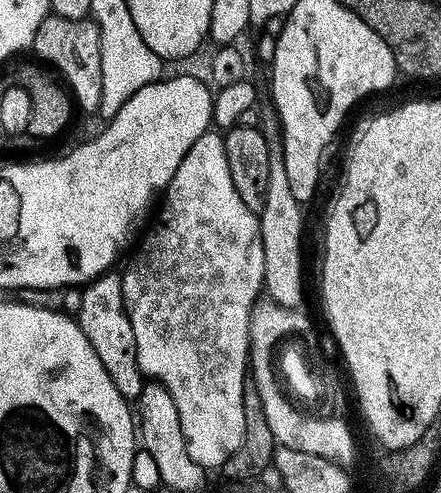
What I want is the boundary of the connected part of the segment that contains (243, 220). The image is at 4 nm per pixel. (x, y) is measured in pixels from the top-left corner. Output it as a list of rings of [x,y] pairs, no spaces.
[[[209,129],[209,130],[206,130],[206,131],[204,131],[204,132],[203,132],[203,133],[202,133],[202,137],[198,137],[198,141],[194,141],[194,145],[190,145],[190,149],[189,149],[189,150],[188,150],[188,152],[187,152],[187,153],[186,153],[186,157],[182,157],[182,165],[178,165],[178,169],[177,169],[177,170],[176,170],[176,172],[175,172],[175,173],[174,173],[174,177],[173,177],[173,178],[172,178],[172,179],[171,179],[171,180],[170,180],[170,181],[169,181],[169,183],[168,183],[168,186],[167,186],[167,187],[165,187],[165,188],[164,188],[164,190],[163,190],[163,192],[162,192],[162,200],[163,200],[163,199],[164,199],[164,204],[162,204],[162,205],[161,205],[161,207],[160,207],[160,216],[158,216],[158,217],[157,217],[157,219],[156,219],[156,227],[152,227],[152,228],[150,228],[150,229],[149,229],[149,231],[148,231],[148,236],[146,236],[146,237],[145,237],[145,239],[144,239],[144,240],[142,240],[142,241],[141,241],[141,243],[140,243],[140,248],[138,248],[138,249],[137,249],[137,251],[136,251],[136,259],[132,259],[132,260],[130,260],[130,261],[129,261],[129,263],[128,263],[128,268],[126,268],[126,269],[125,269],[125,271],[122,271],[122,276],[121,276],[121,278],[120,278],[120,279],[121,279],[121,281],[122,281],[122,297],[123,297],[123,298],[124,298],[124,308],[125,308],[125,309],[126,309],[126,313],[127,313],[127,314],[128,314],[128,316],[129,316],[129,317],[130,317],[130,326],[131,326],[131,328],[133,328],[133,329],[134,329],[134,345],[135,345],[135,346],[136,346],[136,352],[137,352],[137,353],[138,353],[138,365],[139,365],[139,366],[140,366],[140,371],[141,371],[141,372],[142,372],[142,373],[143,373],[143,374],[144,374],[144,376],[146,376],[146,377],[147,377],[147,378],[148,378],[148,379],[149,379],[149,380],[152,380],[152,381],[155,381],[155,382],[158,382],[158,383],[161,383],[161,385],[162,385],[162,386],[163,386],[163,387],[164,387],[164,388],[165,388],[165,389],[166,389],[166,390],[167,390],[167,391],[168,391],[168,392],[169,392],[169,393],[170,393],[170,397],[174,397],[174,405],[178,405],[178,421],[179,421],[179,422],[180,422],[180,424],[181,424],[181,425],[182,425],[182,437],[184,437],[184,438],[185,438],[185,439],[186,439],[186,449],[187,449],[187,450],[188,450],[188,452],[189,452],[189,453],[190,453],[190,457],[194,457],[194,461],[198,461],[198,465],[202,465],[202,466],[203,466],[203,467],[204,467],[204,468],[206,468],[206,469],[212,469],[212,467],[216,467],[216,469],[220,469],[220,468],[223,468],[223,466],[224,466],[224,463],[225,463],[225,461],[226,461],[226,460],[228,460],[228,458],[230,458],[230,456],[232,456],[232,454],[233,454],[233,453],[234,453],[234,449],[238,449],[238,445],[242,445],[242,437],[243,437],[243,436],[244,436],[244,434],[245,434],[245,433],[246,433],[246,413],[245,413],[245,412],[244,412],[244,401],[245,401],[245,398],[246,398],[246,392],[244,392],[244,383],[245,383],[245,387],[246,387],[246,380],[247,380],[247,379],[248,379],[248,378],[249,378],[249,375],[250,375],[250,364],[249,364],[249,362],[248,362],[248,325],[249,325],[249,323],[250,323],[250,321],[251,321],[251,320],[252,320],[252,308],[253,308],[253,307],[255,307],[255,306],[256,306],[256,304],[257,304],[257,302],[258,302],[258,300],[259,300],[259,299],[260,299],[260,298],[261,298],[261,295],[262,295],[262,288],[263,288],[263,286],[264,286],[264,254],[263,254],[263,253],[262,253],[262,237],[261,237],[261,236],[260,236],[260,225],[259,225],[259,222],[258,222],[258,215],[257,215],[257,212],[254,212],[254,211],[251,211],[251,210],[250,210],[250,209],[246,209],[246,205],[242,205],[242,197],[238,197],[238,189],[234,189],[234,181],[230,181],[230,165],[226,165],[226,145],[225,145],[225,144],[224,144],[224,137],[223,137],[223,134],[221,134],[221,132],[220,132],[220,131],[219,131],[219,130],[216,130],[216,129]]]

